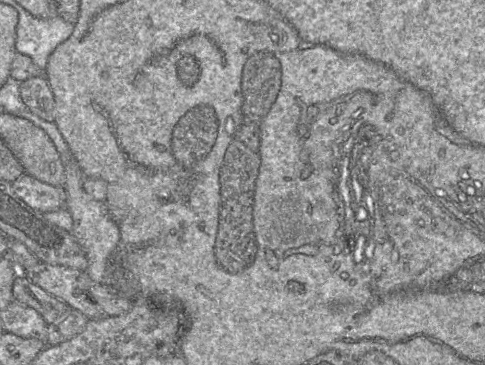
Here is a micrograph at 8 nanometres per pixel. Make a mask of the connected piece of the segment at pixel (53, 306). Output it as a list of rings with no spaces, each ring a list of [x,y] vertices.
[[[18,275],[12,287],[16,301],[35,309],[47,324],[60,321],[70,310],[64,301],[50,295],[24,275]]]

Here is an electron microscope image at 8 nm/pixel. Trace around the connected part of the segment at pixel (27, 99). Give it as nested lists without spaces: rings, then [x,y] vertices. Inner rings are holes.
[[[43,75],[20,83],[20,96],[33,114],[47,122],[54,122],[54,95]]]

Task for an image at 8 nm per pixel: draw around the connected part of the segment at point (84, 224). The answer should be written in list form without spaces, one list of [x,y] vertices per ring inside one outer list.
[[[73,158],[65,168],[64,190],[66,193],[66,208],[69,211],[73,227],[71,233],[86,253],[88,267],[86,273],[96,283],[109,285],[112,256],[120,241],[120,232],[112,220],[106,203],[95,200],[84,189],[84,175]]]

